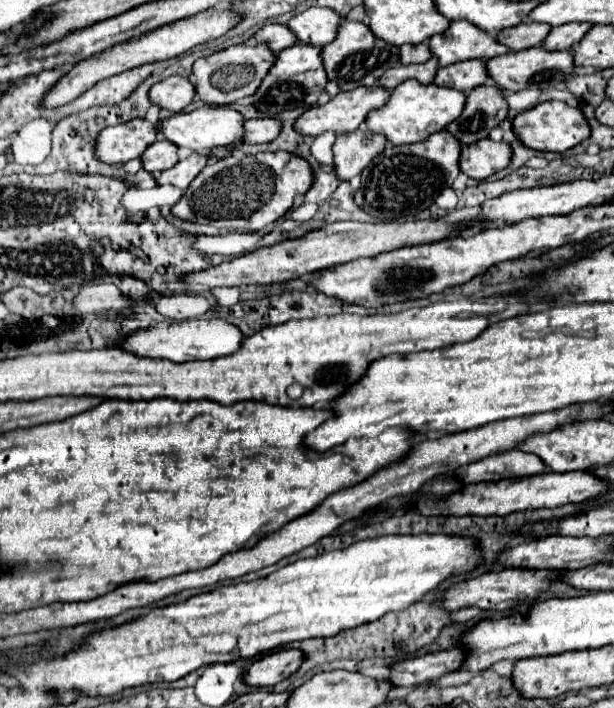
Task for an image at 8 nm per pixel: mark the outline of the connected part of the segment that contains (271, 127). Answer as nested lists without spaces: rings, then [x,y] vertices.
[[[257,117],[245,123],[245,137],[241,143],[269,143],[281,133],[283,123],[273,117]]]

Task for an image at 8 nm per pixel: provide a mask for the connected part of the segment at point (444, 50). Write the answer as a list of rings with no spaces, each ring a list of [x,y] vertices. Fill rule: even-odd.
[[[465,19],[453,21],[445,33],[433,35],[429,49],[439,59],[441,67],[467,59],[491,59],[509,51],[505,45],[497,43],[495,37]]]

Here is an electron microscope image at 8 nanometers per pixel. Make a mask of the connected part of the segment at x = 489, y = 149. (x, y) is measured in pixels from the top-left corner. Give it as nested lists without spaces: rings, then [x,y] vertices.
[[[481,139],[481,143],[473,143],[461,153],[461,171],[477,181],[483,181],[497,171],[505,169],[511,163],[513,149],[505,141]]]

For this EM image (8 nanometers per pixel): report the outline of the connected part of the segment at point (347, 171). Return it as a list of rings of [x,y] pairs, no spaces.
[[[365,127],[339,135],[333,145],[337,177],[349,181],[359,175],[373,161],[373,157],[385,149],[385,145],[387,143],[381,139],[381,135],[369,135]]]

